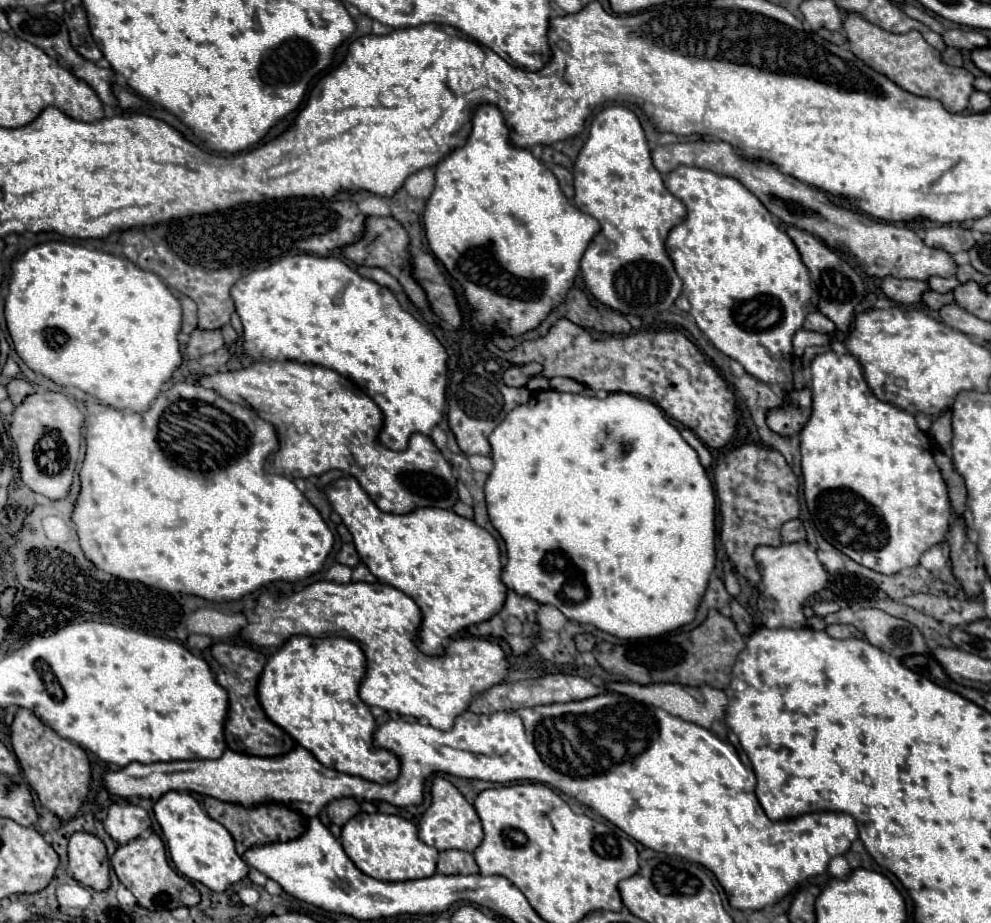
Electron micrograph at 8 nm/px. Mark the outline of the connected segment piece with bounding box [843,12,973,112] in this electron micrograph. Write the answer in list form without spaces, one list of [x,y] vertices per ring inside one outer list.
[[[847,14],[843,20],[843,30],[847,32],[847,44],[861,62],[873,66],[879,74],[885,74],[891,82],[897,82],[903,90],[917,96],[937,98],[949,112],[963,112],[969,106],[969,96],[973,92],[973,74],[965,68],[953,68],[943,64],[941,54],[925,42],[925,38],[911,30],[907,34],[891,34],[873,26],[859,14]]]

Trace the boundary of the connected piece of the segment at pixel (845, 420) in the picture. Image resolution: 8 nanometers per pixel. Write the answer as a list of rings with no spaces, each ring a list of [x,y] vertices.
[[[833,350],[821,352],[815,356],[811,362],[811,392],[813,392],[813,412],[809,422],[803,426],[799,440],[801,440],[801,468],[803,468],[803,492],[805,492],[805,502],[807,508],[813,516],[813,522],[821,536],[835,546],[839,552],[855,560],[857,564],[871,568],[879,574],[897,574],[903,568],[913,568],[919,566],[919,558],[935,544],[941,544],[949,532],[949,522],[951,522],[951,504],[949,504],[949,486],[945,486],[945,478],[941,478],[941,470],[937,470],[935,458],[933,458],[933,448],[929,436],[919,430],[915,418],[893,404],[881,402],[875,398],[871,388],[867,386],[863,378],[861,364],[851,356],[851,354],[835,354]]]

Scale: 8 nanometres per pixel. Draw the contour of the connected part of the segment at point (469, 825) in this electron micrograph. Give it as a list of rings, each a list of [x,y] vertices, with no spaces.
[[[437,776],[431,786],[431,806],[425,810],[425,814],[419,820],[419,838],[435,846],[437,850],[467,850],[473,852],[481,840],[483,840],[483,830],[481,830],[481,820],[475,812],[475,808],[461,796],[461,792],[443,776]]]

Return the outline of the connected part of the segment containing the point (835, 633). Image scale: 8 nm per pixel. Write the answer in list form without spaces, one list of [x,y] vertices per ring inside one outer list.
[[[831,624],[831,626],[825,628],[825,632],[827,632],[831,638],[851,638],[851,636],[861,638],[861,636],[863,636],[855,626],[845,626],[845,624]]]

